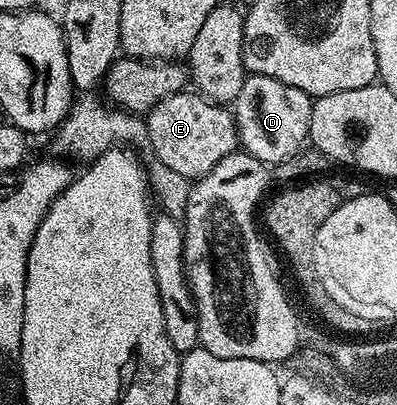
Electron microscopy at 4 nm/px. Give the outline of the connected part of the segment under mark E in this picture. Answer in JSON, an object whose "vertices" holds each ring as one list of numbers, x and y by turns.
{"vertices":[[183,90,156,102,144,119,156,158,160,158,168,170,176,170,176,174,191,182,209,174,216,162,239,147,233,111,194,90]]}

